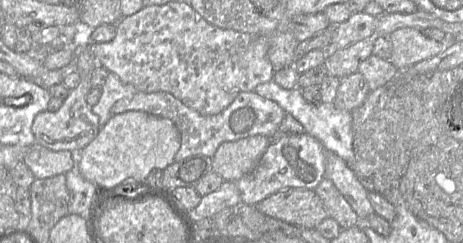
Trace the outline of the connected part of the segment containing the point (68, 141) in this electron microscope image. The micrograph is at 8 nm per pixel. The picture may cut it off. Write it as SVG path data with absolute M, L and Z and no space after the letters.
M91 74L80 75L77 86L70 90L62 106L54 112L42 111L38 113L32 124L32 132L36 144L51 149L53 151L83 149L99 133L99 117L93 113L86 97L91 90Z

